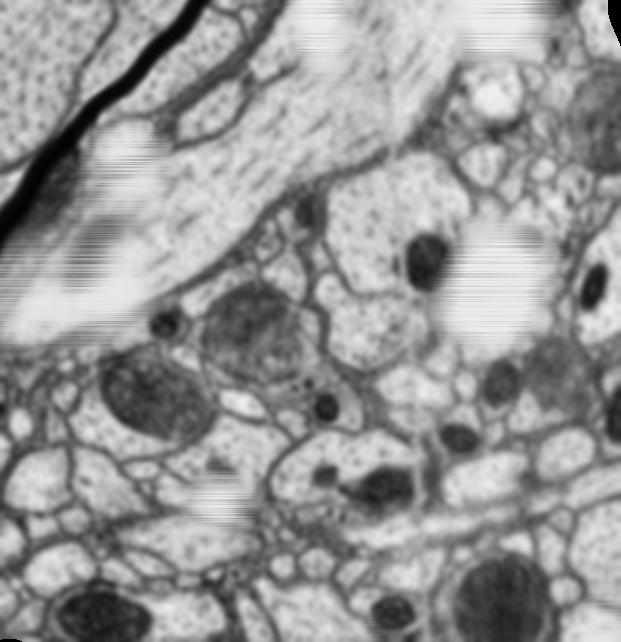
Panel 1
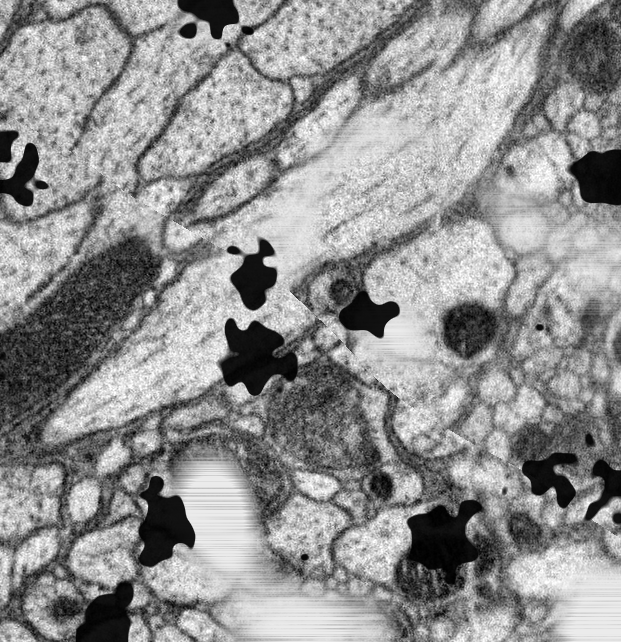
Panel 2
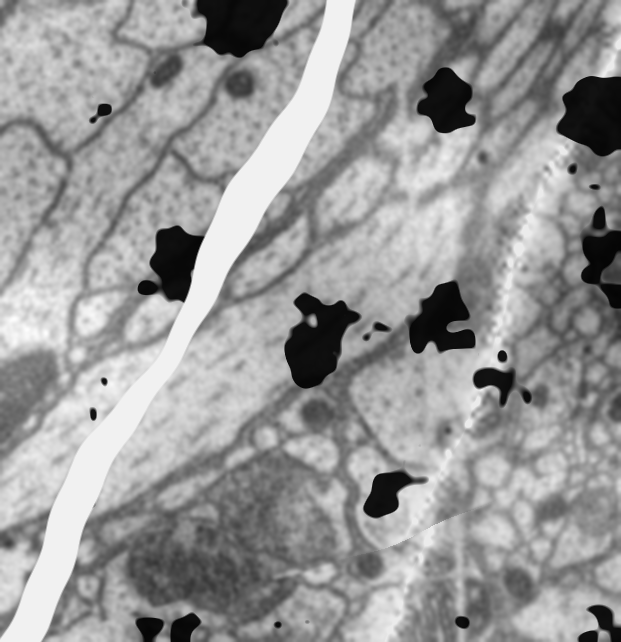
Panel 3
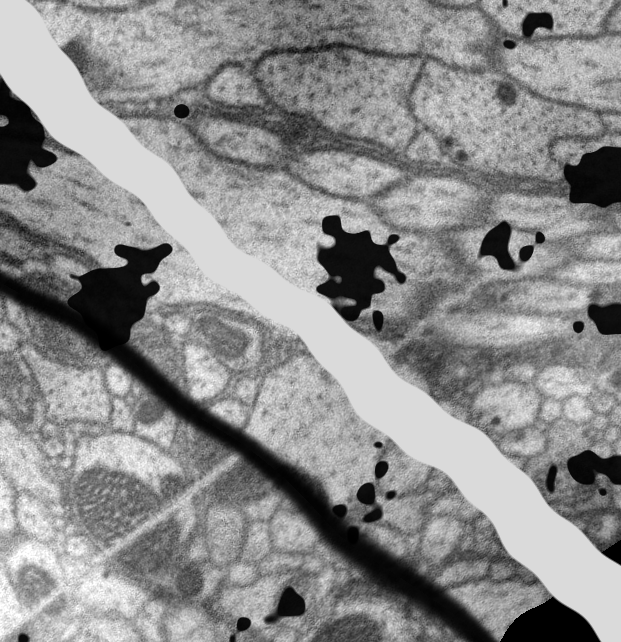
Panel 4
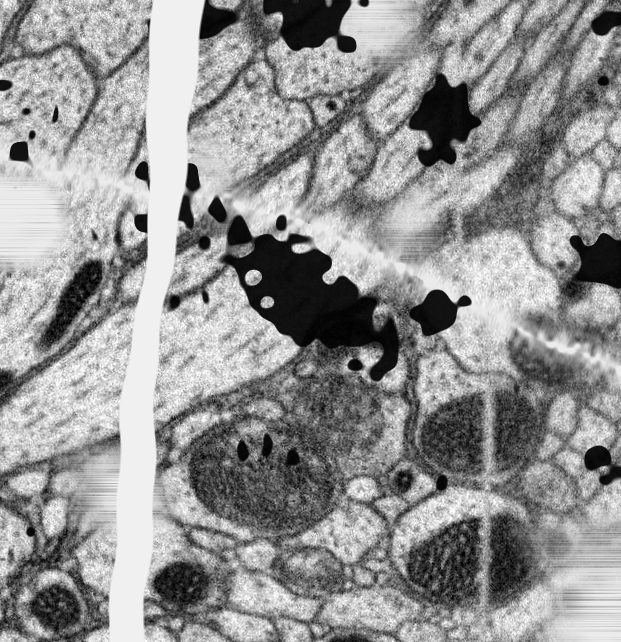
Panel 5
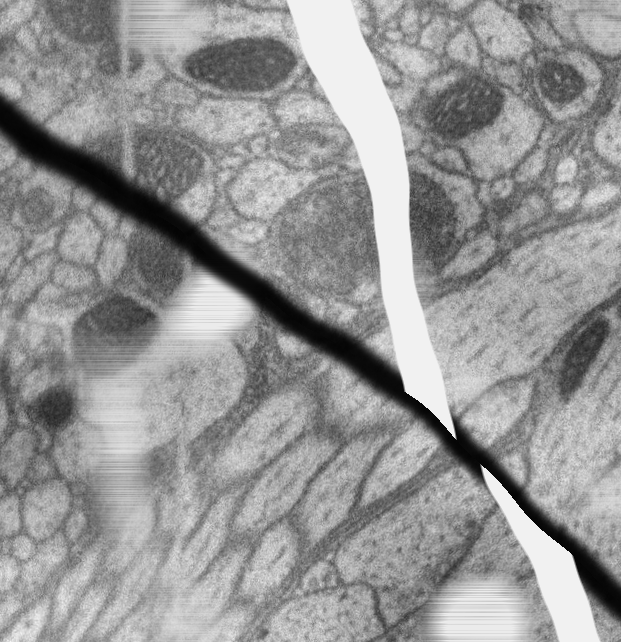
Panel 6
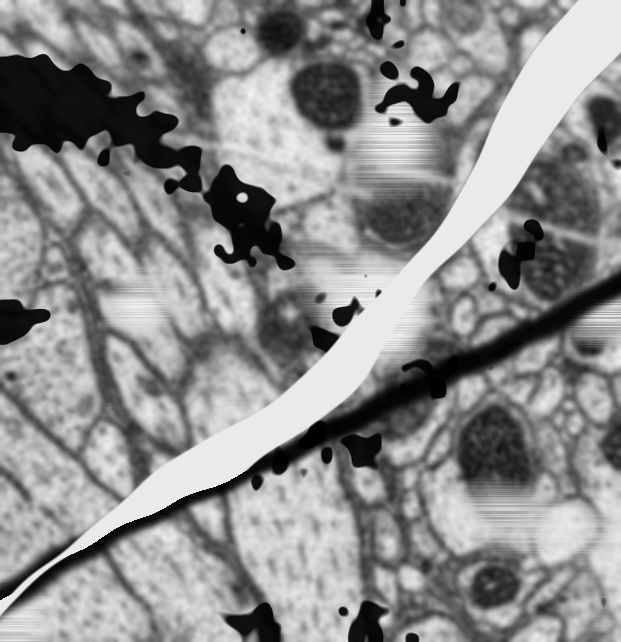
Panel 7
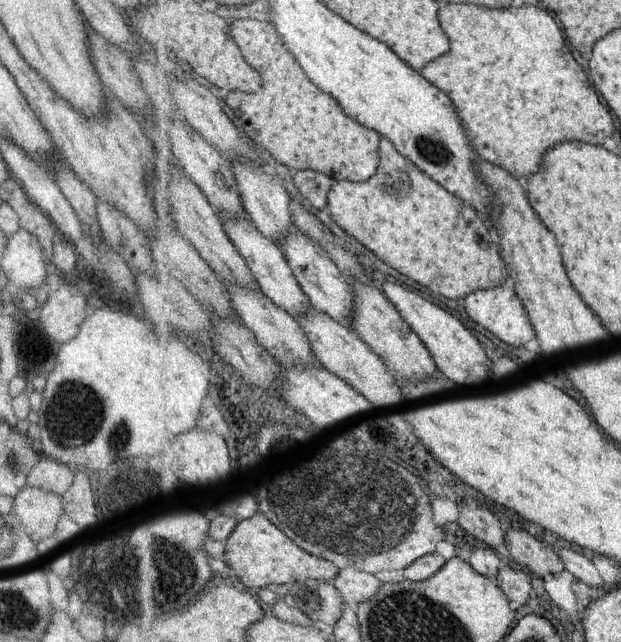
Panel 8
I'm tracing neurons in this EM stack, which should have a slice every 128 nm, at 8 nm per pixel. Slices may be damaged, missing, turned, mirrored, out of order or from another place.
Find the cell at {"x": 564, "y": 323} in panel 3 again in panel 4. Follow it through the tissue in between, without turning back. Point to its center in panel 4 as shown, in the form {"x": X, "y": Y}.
{"x": 458, "y": 506}

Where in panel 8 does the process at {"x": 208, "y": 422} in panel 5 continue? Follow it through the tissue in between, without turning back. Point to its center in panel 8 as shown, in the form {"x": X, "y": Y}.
{"x": 477, "y": 522}

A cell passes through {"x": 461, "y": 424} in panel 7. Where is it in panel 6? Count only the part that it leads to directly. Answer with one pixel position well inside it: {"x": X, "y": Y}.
{"x": 495, "y": 128}

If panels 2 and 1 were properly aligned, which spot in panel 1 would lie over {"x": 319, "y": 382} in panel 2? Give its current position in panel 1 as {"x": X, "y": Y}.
{"x": 254, "y": 306}

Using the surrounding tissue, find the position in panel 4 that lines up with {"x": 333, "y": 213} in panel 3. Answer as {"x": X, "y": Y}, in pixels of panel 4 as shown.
{"x": 452, "y": 202}

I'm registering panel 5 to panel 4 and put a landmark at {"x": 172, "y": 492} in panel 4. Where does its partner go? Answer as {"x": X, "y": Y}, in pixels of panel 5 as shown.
{"x": 475, "y": 505}

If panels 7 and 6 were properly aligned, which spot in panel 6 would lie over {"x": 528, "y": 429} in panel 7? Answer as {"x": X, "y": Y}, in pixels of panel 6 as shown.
{"x": 420, "y": 69}

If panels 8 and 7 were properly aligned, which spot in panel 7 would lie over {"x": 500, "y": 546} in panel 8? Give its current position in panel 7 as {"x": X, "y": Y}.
{"x": 399, "y": 521}

